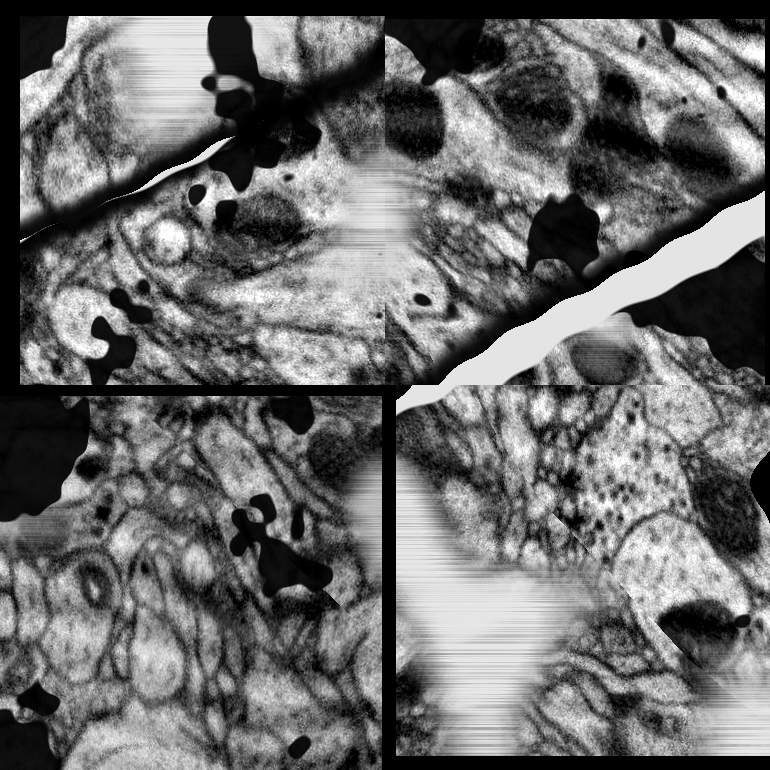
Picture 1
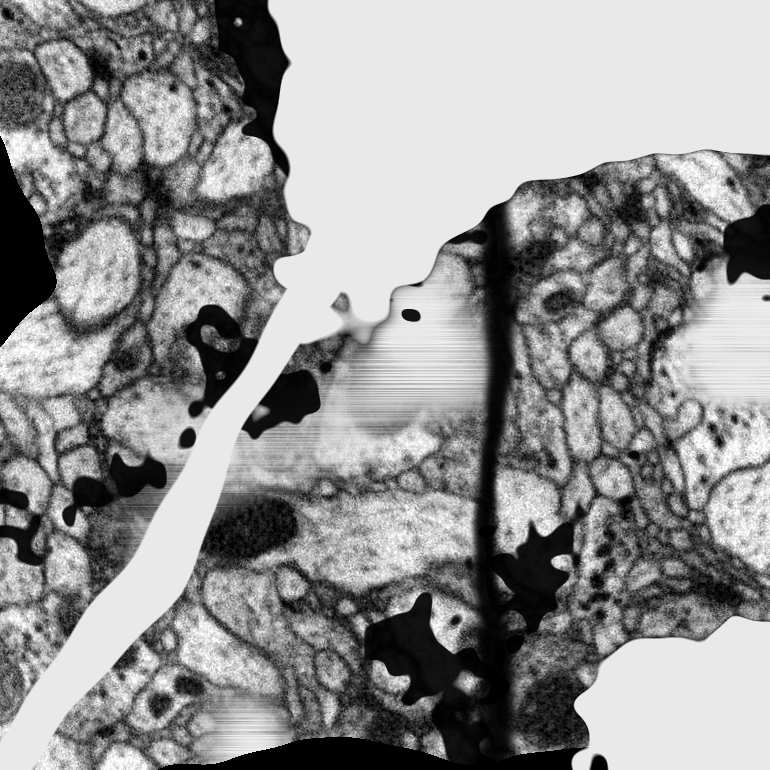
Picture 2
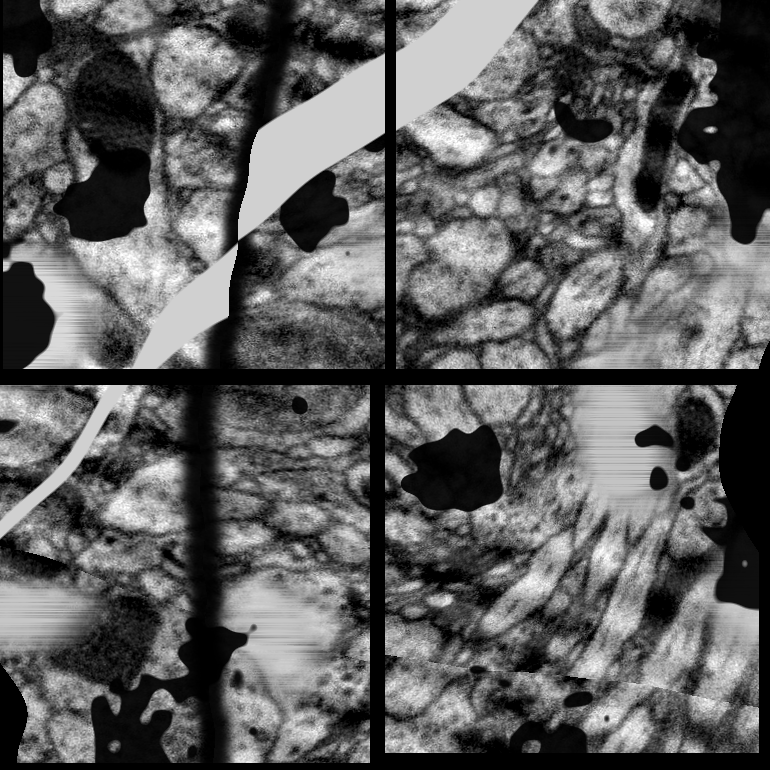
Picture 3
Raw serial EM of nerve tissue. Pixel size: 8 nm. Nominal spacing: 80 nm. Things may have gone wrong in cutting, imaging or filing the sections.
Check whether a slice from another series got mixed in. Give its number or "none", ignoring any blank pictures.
none

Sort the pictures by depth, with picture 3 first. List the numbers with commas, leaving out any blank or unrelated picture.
3, 2, 1

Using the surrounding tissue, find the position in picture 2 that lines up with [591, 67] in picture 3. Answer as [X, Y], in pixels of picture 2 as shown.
[174, 26]

